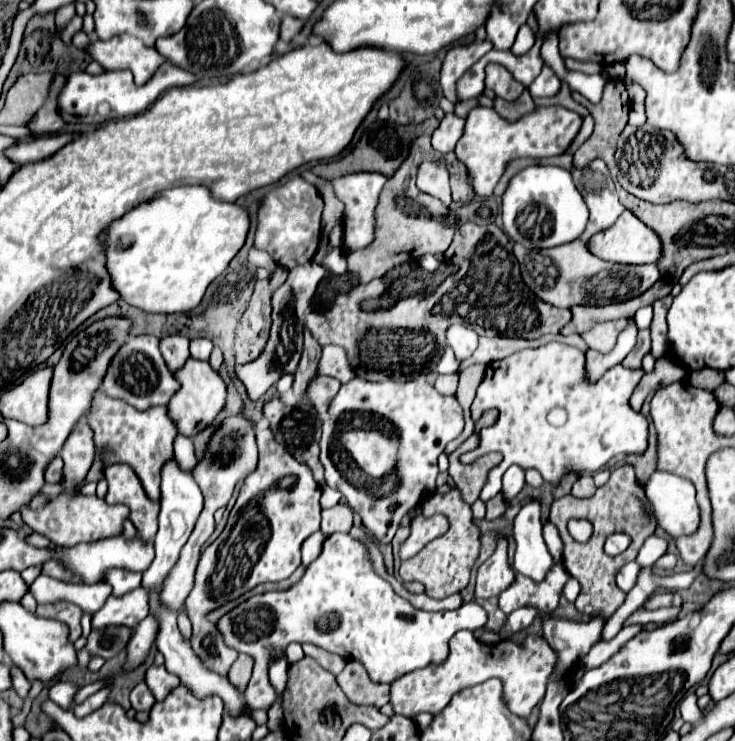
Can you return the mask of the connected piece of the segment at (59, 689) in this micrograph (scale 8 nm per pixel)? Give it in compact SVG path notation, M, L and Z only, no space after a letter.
M55 682L51 688L49 688L49 698L59 704L61 708L71 708L73 706L73 700L75 700L75 694L79 692L79 684L75 682Z

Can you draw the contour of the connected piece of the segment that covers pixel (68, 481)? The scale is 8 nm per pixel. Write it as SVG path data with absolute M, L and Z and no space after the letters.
M81 418L69 438L63 444L61 458L65 462L65 480L63 486L67 490L81 486L93 460L95 460L95 446L93 446L93 436L91 428L85 418Z

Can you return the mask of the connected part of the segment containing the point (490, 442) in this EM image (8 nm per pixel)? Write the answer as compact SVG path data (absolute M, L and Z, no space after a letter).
M551 342L535 350L521 350L503 360L495 360L487 366L485 378L477 388L477 396L471 404L473 418L477 420L483 410L499 408L499 420L483 428L479 432L479 446L471 452L465 452L459 460L463 464L471 464L475 458L499 452L503 454L503 462L489 470L487 482L481 490L481 500L489 500L501 492L501 476L511 466L517 464L523 470L535 468L541 472L547 484L559 486L561 480L569 474L583 474L583 472L597 472L603 464L607 464L615 454L639 454L647 448L647 418L635 412L629 406L629 398L643 376L643 368L625 368L617 364L609 368L603 378L595 384L587 384L585 380L585 352L579 348Z

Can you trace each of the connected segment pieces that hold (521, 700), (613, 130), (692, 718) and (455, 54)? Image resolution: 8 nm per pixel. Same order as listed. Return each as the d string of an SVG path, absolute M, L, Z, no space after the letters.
M459 630L451 638L451 654L449 658L439 666L427 666L419 668L415 672L409 672L407 676L401 676L391 684L391 706L395 714L403 714L407 718L415 718L419 712L439 714L451 700L451 696L463 688L481 684L489 678L501 678L503 680L503 694L509 710L517 716L527 718L531 710L543 700L547 684L551 674L557 668L559 656L555 650L547 644L545 638L537 634L527 634L523 642L513 640L501 640L495 648L481 644L471 630Z
M603 72L603 76L607 78L607 84L605 84L605 92L603 92L603 98L601 98L599 104L591 104L591 102L589 102L587 98L583 98L579 92L573 92L573 100L579 102L579 104L583 104L583 106L591 112L591 116L593 116L593 120L595 120L593 134L591 134L591 136L581 144L581 148L573 154L573 166L575 166L575 168L585 168L593 158L603 158L603 160L611 166L613 160L615 160L613 154L615 154L615 150L617 150L617 138L619 138L621 130L623 130L625 124L627 124L627 114L629 114L629 106L631 106L631 100L629 100L629 96L627 96L627 90L625 90L625 86L623 86L621 80L609 78L607 72Z
M689 692L681 702L679 702L679 710L681 710L681 716L685 722L689 724L695 724L699 718L701 718L701 710L697 706L697 696L695 692Z
M483 40L483 42L471 42L471 44L453 46L447 52L447 56L443 60L443 66L441 66L441 80L439 80L445 98L449 98L451 102L457 102L455 82L463 76L465 70L469 70L491 48L493 48L493 44L489 40Z

